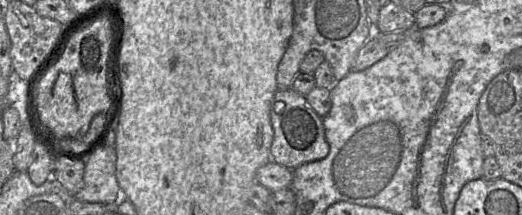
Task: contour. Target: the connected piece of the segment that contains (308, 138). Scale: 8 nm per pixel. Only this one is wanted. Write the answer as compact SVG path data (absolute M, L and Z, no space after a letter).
M293 88L276 91L271 101L270 120L274 131L270 154L274 162L294 170L328 155L330 147L322 118L309 106L306 97Z

